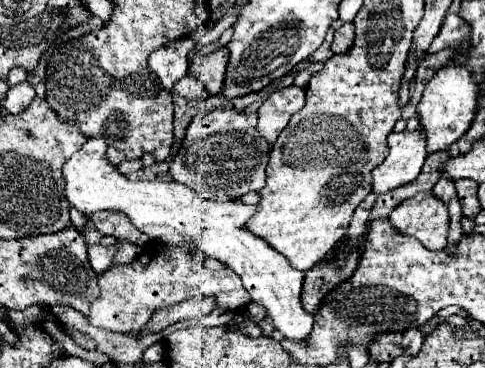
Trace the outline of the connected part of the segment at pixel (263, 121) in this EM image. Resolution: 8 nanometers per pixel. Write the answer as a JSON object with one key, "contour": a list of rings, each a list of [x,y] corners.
{"contour":[[[290,85],[282,91],[272,93],[258,109],[258,133],[268,145],[274,145],[280,131],[288,125],[290,117],[304,107],[304,89]]]}

